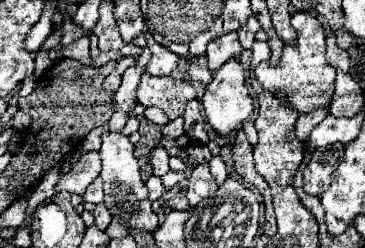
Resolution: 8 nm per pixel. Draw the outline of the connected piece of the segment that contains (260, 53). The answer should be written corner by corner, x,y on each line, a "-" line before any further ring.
254,42
250,70
254,70
260,62
266,62
266,60
270,60
270,46
268,46
268,42

